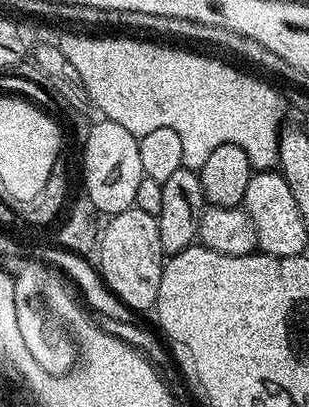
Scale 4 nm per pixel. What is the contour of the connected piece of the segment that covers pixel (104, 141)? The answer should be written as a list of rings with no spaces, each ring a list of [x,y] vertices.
[[[100,118],[98,122],[88,129],[87,140],[83,143],[83,183],[87,186],[84,187],[85,193],[89,201],[93,201],[96,211],[100,216],[110,217],[135,206],[137,188],[140,187],[144,177],[141,169],[141,149],[138,138],[133,133],[129,133],[129,129],[117,125],[117,121]]]

